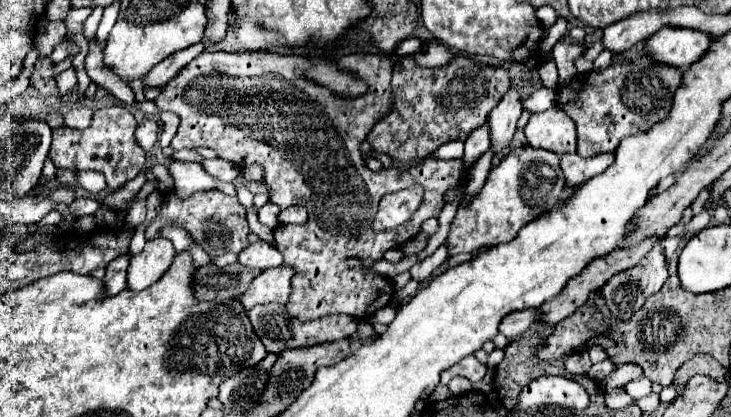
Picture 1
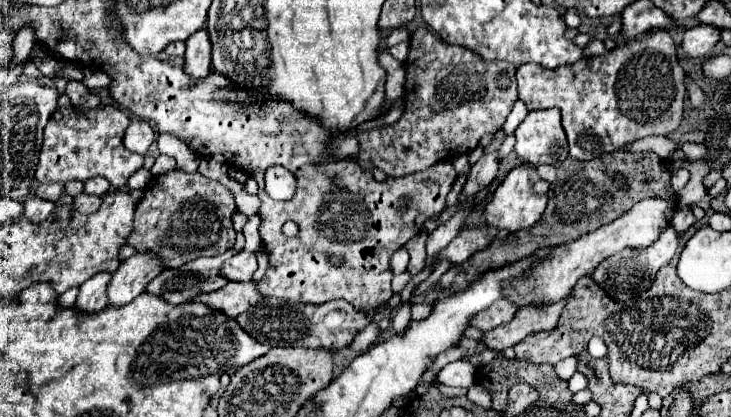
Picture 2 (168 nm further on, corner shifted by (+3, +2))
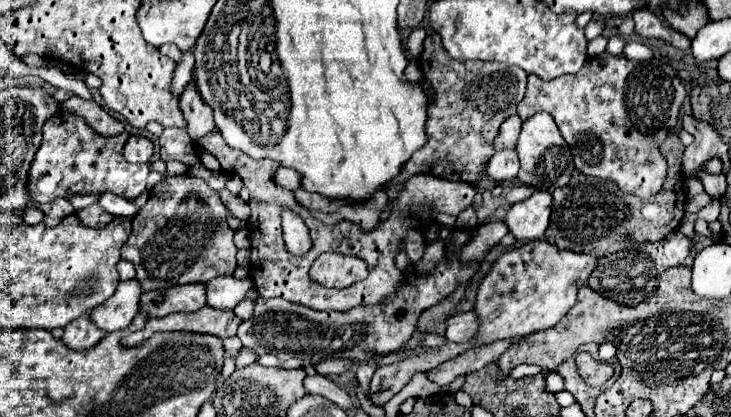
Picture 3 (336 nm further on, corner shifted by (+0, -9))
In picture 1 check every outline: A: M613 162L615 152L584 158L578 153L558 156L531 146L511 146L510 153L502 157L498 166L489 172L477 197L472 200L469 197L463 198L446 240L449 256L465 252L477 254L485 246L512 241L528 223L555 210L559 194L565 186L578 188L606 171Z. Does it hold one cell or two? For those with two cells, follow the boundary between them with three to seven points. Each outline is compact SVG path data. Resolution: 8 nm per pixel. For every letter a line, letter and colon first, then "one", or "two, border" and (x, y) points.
A: two, border (559, 156), (559, 166), (566, 185)

